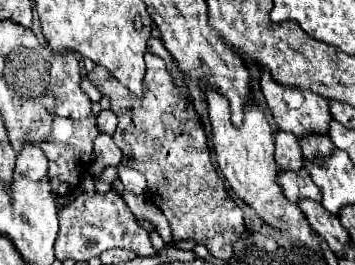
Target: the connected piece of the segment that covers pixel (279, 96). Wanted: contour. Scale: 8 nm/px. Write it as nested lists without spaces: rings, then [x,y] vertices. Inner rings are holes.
[[[261,70],[261,92],[267,100],[267,106],[273,114],[279,130],[295,134],[297,140],[303,140],[303,138],[313,136],[313,134],[329,136],[329,122],[333,118],[329,112],[329,102],[323,96],[313,94],[309,90],[299,90],[299,88],[277,84],[271,80],[271,74],[267,70]]]

